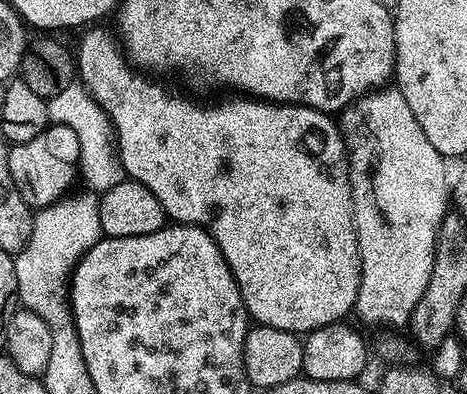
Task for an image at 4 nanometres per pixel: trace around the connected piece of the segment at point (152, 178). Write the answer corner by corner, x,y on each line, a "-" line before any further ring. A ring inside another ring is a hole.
91,26
82,33
84,36
79,44
79,52
77,48
77,72
91,96
111,118
111,127
115,129
115,143
119,149
119,161
123,164
124,173
130,179
141,182
146,188
153,190
153,198
161,202
161,206
174,223
209,225
209,231
227,259
227,265
231,267
233,278
241,290
241,298
247,307
248,317
255,324
264,324
282,332
296,334
306,334
321,326
340,323
347,315
350,317
357,302
363,275
355,229
351,179
347,173
347,148
343,144
343,133
339,131
338,123
328,113
318,112
315,108
305,108
301,104
273,104
260,102
255,98
243,98
240,99
243,100
240,104
231,104
228,108
202,108
191,100
170,96
161,85
146,80
151,78
136,71
129,63
120,41
112,33
111,37
105,29
99,27
103,26

